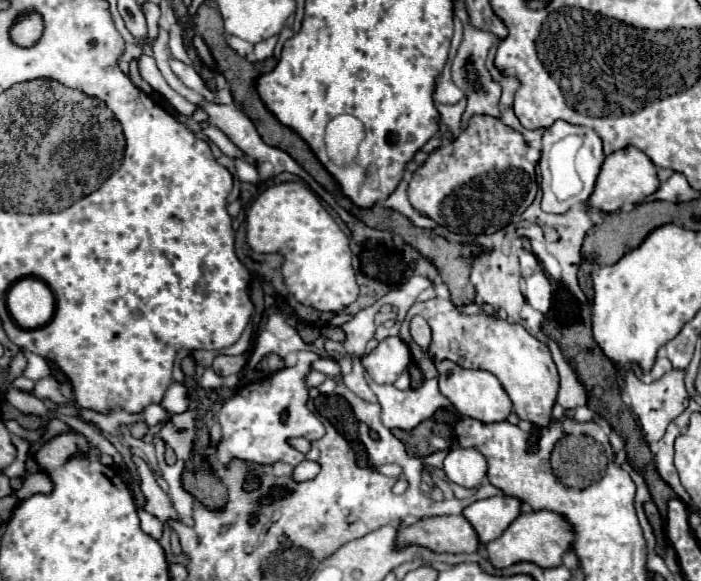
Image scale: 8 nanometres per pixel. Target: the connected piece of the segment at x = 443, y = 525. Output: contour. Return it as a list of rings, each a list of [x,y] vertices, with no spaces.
[[[461,514],[433,516],[401,528],[399,544],[421,544],[435,552],[477,552],[479,536]]]

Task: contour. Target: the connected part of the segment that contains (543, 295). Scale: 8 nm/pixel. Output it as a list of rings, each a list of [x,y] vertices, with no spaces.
[[[539,270],[539,272],[535,272],[533,276],[527,278],[525,298],[535,310],[547,314],[549,308],[551,308],[551,296],[553,296],[551,294],[551,284],[549,284],[549,278],[543,270]]]

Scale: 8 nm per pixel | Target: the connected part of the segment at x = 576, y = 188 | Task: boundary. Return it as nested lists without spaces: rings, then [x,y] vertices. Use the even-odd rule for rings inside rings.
[[[557,120],[543,134],[541,152],[541,210],[549,214],[565,214],[579,202],[587,202],[595,190],[595,180],[603,162],[601,138],[587,126],[575,126],[565,120]]]

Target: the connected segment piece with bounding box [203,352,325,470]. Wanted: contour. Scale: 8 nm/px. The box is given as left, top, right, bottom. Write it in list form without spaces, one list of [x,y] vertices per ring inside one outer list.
[[[299,352],[299,362],[293,368],[283,368],[275,372],[269,378],[263,378],[259,382],[253,382],[241,392],[237,392],[233,398],[229,398],[221,412],[219,412],[219,424],[223,438],[213,446],[209,446],[203,454],[203,460],[217,470],[219,466],[227,468],[233,458],[243,462],[255,462],[255,464],[277,464],[287,462],[291,466],[297,466],[305,460],[305,454],[295,450],[287,440],[297,436],[323,436],[325,426],[321,420],[307,410],[309,390],[305,386],[305,376],[311,372],[311,364],[323,356],[315,352]]]

